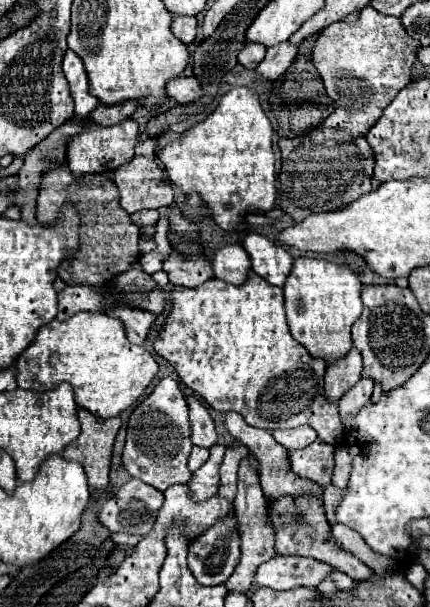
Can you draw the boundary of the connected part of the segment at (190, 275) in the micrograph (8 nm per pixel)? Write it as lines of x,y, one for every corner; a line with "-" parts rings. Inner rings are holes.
174,248
170,252
170,258
164,260
162,270
168,274
172,284
190,286
190,288
194,288
198,284
204,284
206,280
210,280
214,276
214,268
204,256
188,258

